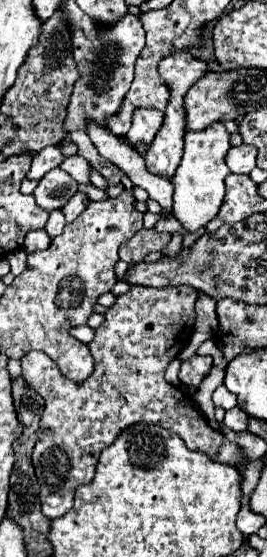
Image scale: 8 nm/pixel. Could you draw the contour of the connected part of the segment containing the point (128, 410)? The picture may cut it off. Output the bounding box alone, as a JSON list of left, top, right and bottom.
[20,285,242,519]

